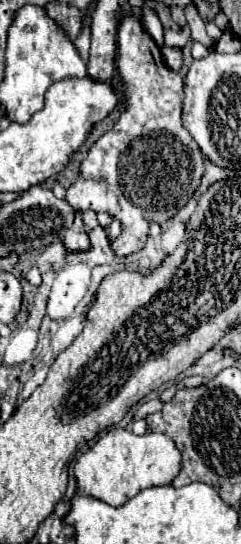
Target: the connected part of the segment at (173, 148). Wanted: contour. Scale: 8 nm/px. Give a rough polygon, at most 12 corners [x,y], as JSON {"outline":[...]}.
{"outline":[[141,21],[118,27],[125,111],[65,201],[121,221],[117,257],[193,197],[185,87]]}

